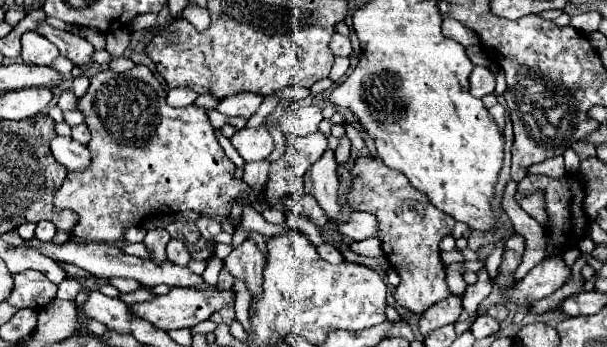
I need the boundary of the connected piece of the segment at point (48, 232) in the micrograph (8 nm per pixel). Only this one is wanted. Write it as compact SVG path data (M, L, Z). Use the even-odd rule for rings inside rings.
M39 221L39 223L37 223L35 237L37 237L39 241L51 241L55 233L57 233L57 229L55 229L55 225L53 225L51 221Z

